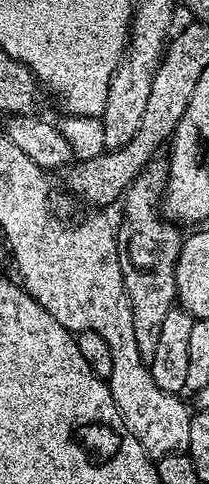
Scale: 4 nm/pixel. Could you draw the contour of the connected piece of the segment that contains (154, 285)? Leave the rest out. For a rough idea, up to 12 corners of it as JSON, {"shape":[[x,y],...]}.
{"shape":[[168,166],[124,191],[118,266],[138,354],[177,303],[182,232],[162,215]]}

